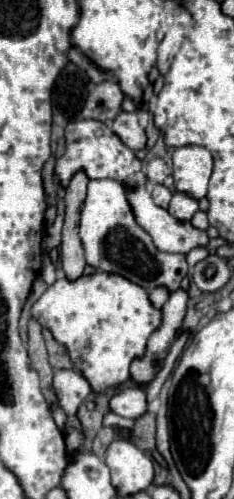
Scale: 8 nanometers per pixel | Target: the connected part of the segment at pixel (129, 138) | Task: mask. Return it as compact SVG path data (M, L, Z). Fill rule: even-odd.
M121 112L113 120L111 128L121 138L121 142L125 146L129 146L131 150L143 150L147 146L147 136L145 136L145 130L139 124L137 112Z

